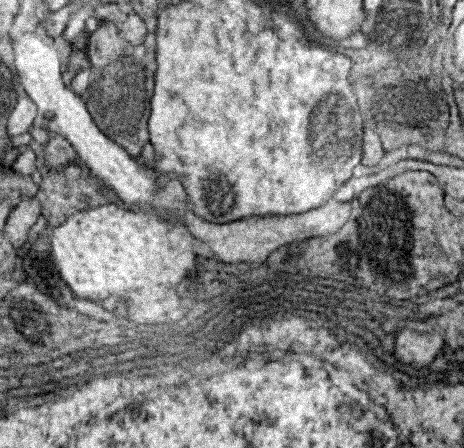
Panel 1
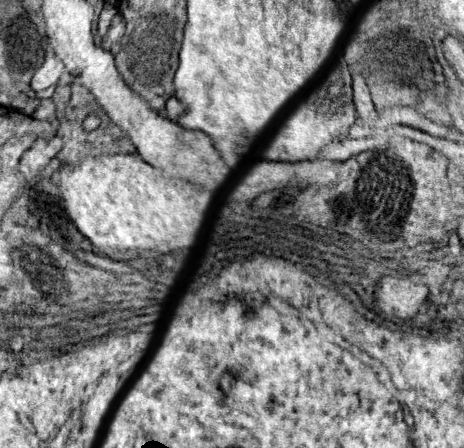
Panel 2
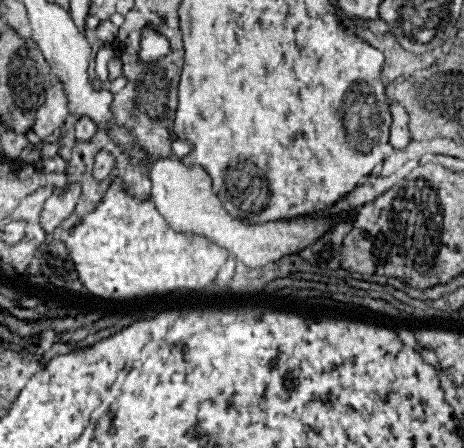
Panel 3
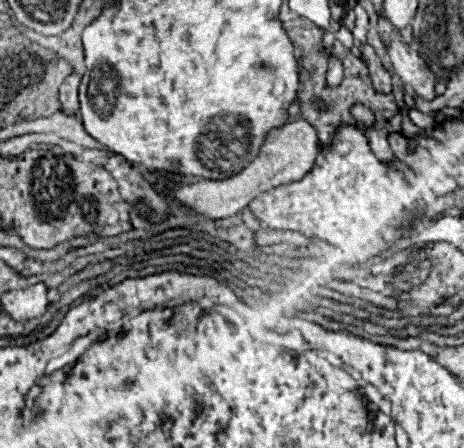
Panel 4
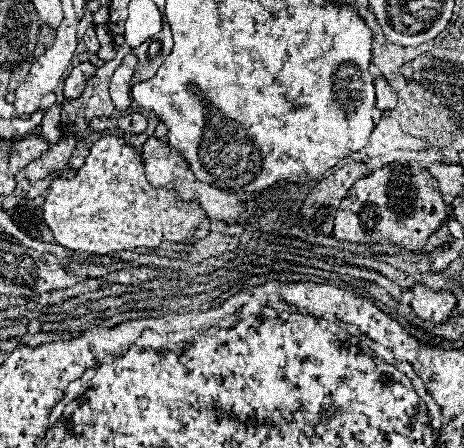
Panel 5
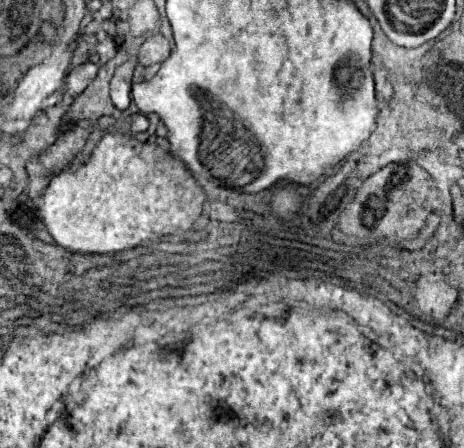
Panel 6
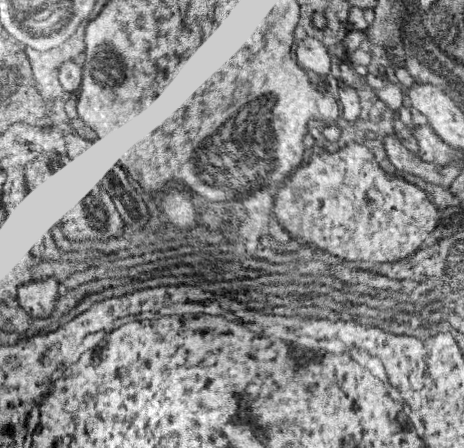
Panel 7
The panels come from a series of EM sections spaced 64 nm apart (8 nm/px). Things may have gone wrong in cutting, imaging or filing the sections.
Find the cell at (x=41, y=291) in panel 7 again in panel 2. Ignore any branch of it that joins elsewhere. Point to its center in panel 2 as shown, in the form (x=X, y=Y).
(x=401, y=297)

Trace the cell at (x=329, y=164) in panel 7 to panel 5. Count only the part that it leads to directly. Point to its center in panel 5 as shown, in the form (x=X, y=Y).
(x=108, y=207)

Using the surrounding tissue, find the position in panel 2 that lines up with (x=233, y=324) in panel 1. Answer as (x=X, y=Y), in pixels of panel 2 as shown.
(x=213, y=266)

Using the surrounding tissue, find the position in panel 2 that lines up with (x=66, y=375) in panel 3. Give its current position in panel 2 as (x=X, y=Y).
(x=43, y=373)

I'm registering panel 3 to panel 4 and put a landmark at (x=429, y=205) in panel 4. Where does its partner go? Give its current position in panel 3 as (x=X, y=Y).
(x=29, y=249)

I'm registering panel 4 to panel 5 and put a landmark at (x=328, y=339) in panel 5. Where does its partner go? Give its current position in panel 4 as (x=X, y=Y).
(x=131, y=329)

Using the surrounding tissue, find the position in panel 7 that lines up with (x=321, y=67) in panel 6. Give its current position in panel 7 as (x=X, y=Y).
(x=139, y=68)

